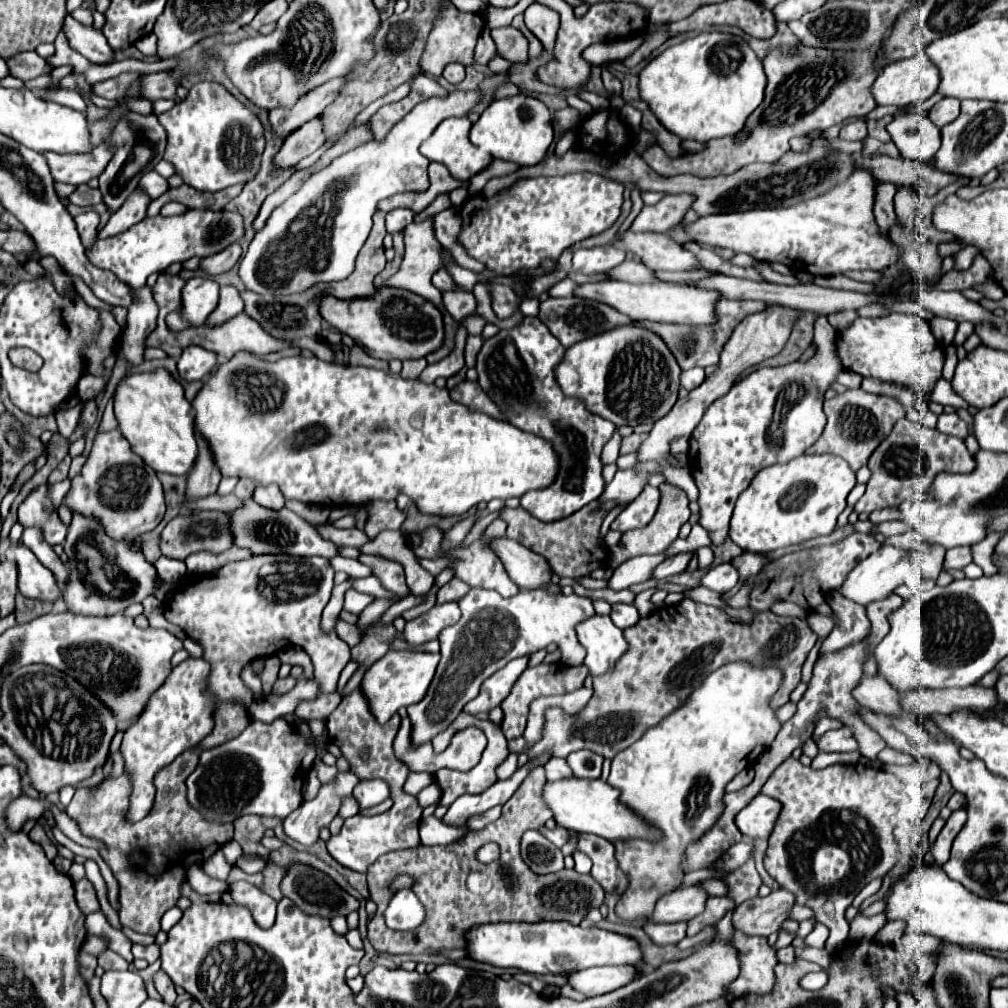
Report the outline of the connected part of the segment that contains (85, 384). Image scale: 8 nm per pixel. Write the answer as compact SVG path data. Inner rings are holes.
M82 377L78 383L78 397L80 401L92 401L100 389L104 387L104 379L102 377Z

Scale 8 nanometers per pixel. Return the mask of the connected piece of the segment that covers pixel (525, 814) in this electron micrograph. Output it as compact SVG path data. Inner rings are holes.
M536 767L524 781L522 785L516 789L516 793L512 795L512 799L506 801L502 815L498 821L488 823L488 827L484 827L482 831L468 831L462 839L450 843L450 845L438 845L438 847L426 847L420 845L416 849L402 849L402 851L392 851L386 853L382 857L376 859L374 867L368 869L368 887L370 887L370 895L372 901L378 905L378 913L374 923L368 925L368 941L372 943L372 947L378 953L390 953L390 955L428 955L428 957L438 957L442 951L450 951L450 949L466 949L468 941L466 941L466 933L472 927L478 925L486 925L486 923L512 923L512 921L568 921L578 925L584 915L592 909L602 905L604 901L604 889L590 877L590 875L580 875L574 869L562 869L558 873L550 873L550 875L536 875L532 873L526 863L520 857L520 837L524 831L528 829L538 829L542 827L550 817L552 811L550 807L546 807L546 803L542 803L542 787L546 785L546 771L544 767ZM486 843L498 843L500 845L500 861L492 863L492 865L482 865L476 861L476 851L480 845ZM476 871L482 873L490 879L490 883L482 883L482 887L478 891L470 891L466 879L468 875ZM400 873L408 873L416 879L416 885L412 887L412 891L418 895L418 899L422 901L422 905L426 907L426 921L414 929L414 931L392 931L384 925L382 921L382 913L386 909L386 905L390 903L394 891L388 889L390 881L400 875Z

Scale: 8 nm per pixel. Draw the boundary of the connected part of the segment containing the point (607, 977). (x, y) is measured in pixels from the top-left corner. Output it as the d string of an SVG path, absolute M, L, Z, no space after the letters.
M594 967L568 975L568 985L586 997L602 995L634 981L634 971L630 967Z

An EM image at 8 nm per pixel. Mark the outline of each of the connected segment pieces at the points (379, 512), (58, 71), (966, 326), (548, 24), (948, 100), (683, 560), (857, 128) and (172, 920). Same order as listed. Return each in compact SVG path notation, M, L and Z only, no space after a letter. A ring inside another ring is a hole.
M374 501L374 503L368 503L368 507L370 507L370 517L368 517L368 523L366 523L366 535L370 539L374 539L384 529L398 531L408 517L404 511L400 511L396 507L394 501L390 501L390 503Z
M60 66L55 68L51 73L50 77L52 77L52 84L48 87L48 89L59 89L59 82L65 76L69 75L72 71L71 66Z
M970 322L959 323L952 345L954 345L955 347L963 345L970 334L974 332L974 328L974 325L972 325L972 323Z
M534 3L524 11L524 17L526 17L526 27L540 39L544 49L552 53L556 43L556 33L560 27L560 15L548 9L546 5Z
M944 97L928 113L932 123L938 125L938 127L944 127L944 125L952 123L958 115L960 115L960 101L954 99L954 97Z
M680 553L680 555L676 555L676 557L664 559L658 567L654 567L654 575L652 575L652 579L664 579L664 577L682 573L682 571L686 569L690 557L692 557L692 553Z
M866 119L850 121L840 129L840 139L846 139L846 141L862 141L866 135L868 135Z
M178 907L168 909L168 911L164 913L164 917L162 917L162 931L168 933L168 931L180 921L180 917L182 917L182 909L178 909Z

